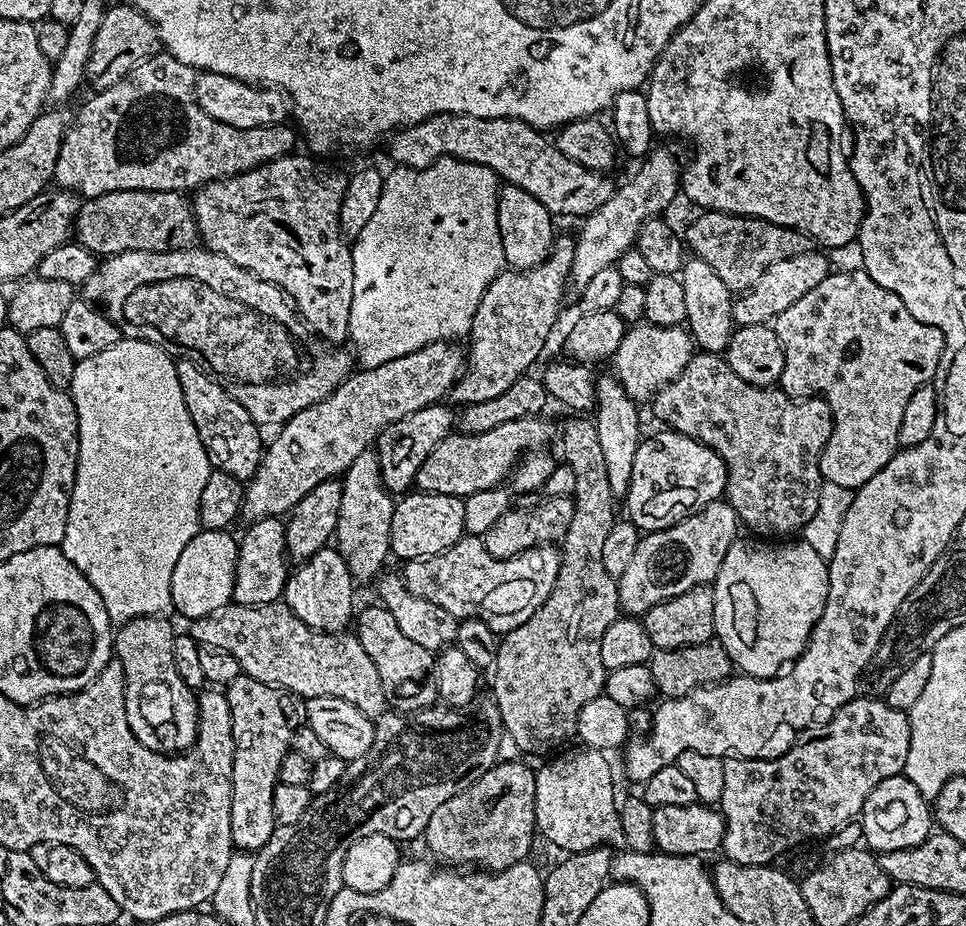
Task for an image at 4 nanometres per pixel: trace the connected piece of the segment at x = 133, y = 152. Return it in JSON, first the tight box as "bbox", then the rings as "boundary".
{"bbox":[54,50,296,198],"boundary":[[[161,50],[148,60],[143,60],[140,64],[134,66],[124,78],[108,89],[102,89],[92,94],[92,97],[81,106],[80,113],[74,116],[74,119],[69,123],[68,131],[64,134],[64,141],[58,150],[58,162],[56,163],[54,177],[55,187],[77,193],[84,198],[106,194],[114,190],[162,190],[163,192],[184,194],[189,190],[199,188],[201,184],[210,183],[211,180],[221,180],[224,176],[233,176],[239,172],[257,168],[260,164],[270,162],[279,156],[287,156],[295,149],[292,147],[296,144],[296,136],[288,129],[288,126],[238,130],[234,126],[226,126],[226,122],[218,122],[214,118],[210,118],[210,114],[206,114],[206,110],[202,110],[202,106],[198,106],[196,101],[196,74],[197,69],[192,68],[189,64],[183,64],[181,60],[171,56],[167,50]]]}

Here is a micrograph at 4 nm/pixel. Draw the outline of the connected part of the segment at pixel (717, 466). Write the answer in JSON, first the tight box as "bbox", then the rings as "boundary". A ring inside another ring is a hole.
{"bbox":[626,430,728,533],"boundary":[[[663,430],[657,436],[641,439],[638,454],[634,454],[634,474],[630,474],[630,486],[626,493],[628,499],[627,519],[631,520],[641,533],[661,532],[663,528],[674,526],[702,510],[710,502],[724,496],[728,481],[728,471],[724,459],[714,450],[698,443],[694,438],[681,432]]]}

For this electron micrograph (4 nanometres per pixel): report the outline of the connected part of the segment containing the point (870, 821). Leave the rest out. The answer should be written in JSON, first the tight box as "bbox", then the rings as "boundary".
{"bbox":[858,774,934,854],"boundary":[[[901,774],[894,778],[886,778],[886,782],[878,782],[874,790],[870,790],[870,798],[862,806],[858,817],[858,825],[864,831],[863,843],[877,854],[910,850],[931,836],[934,831],[934,812],[930,802],[919,791],[914,782]]]}

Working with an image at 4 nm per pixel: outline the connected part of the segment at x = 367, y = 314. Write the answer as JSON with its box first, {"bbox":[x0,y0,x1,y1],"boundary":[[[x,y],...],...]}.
{"bbox":[348,158,505,368],"boundary":[[[451,158],[447,160],[439,160],[434,162],[428,168],[401,168],[399,166],[393,167],[385,175],[384,185],[382,186],[382,194],[378,198],[378,202],[374,206],[374,214],[370,218],[370,222],[366,222],[366,226],[362,226],[359,236],[355,237],[354,243],[351,245],[352,249],[352,269],[354,270],[354,302],[350,302],[350,326],[348,327],[348,335],[350,337],[350,344],[356,347],[356,356],[360,359],[358,362],[360,368],[373,368],[374,366],[382,366],[386,362],[390,362],[394,358],[402,358],[406,354],[411,352],[417,352],[419,348],[424,348],[428,344],[437,344],[439,340],[446,340],[449,342],[455,341],[455,336],[467,337],[472,331],[472,319],[474,314],[478,310],[478,302],[482,298],[482,294],[486,290],[486,286],[490,286],[490,282],[495,278],[497,274],[505,267],[504,263],[504,251],[502,250],[502,242],[500,241],[500,235],[498,234],[498,218],[496,217],[496,193],[498,191],[498,178],[490,171],[486,166],[478,166],[477,164],[471,164],[465,160],[453,160]]]}

